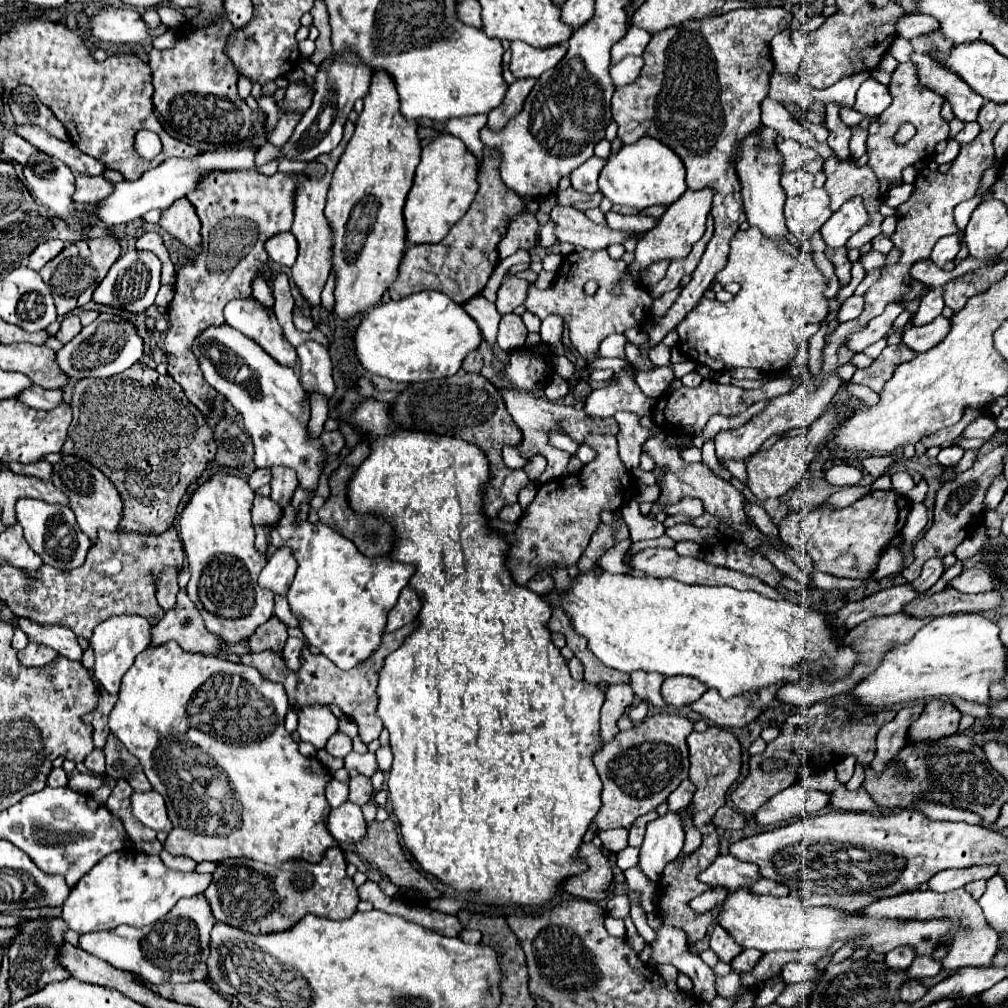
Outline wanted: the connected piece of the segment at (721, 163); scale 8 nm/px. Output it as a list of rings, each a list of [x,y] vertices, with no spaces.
[[[756,7],[750,9],[736,9],[726,15],[712,15],[702,17],[696,21],[686,21],[676,27],[668,27],[652,35],[646,51],[644,51],[644,67],[640,77],[626,85],[616,87],[612,97],[612,119],[618,123],[618,139],[626,145],[638,141],[640,137],[656,137],[666,143],[674,153],[682,159],[686,167],[686,183],[688,189],[702,189],[710,187],[714,191],[712,199],[712,217],[714,217],[714,235],[706,245],[706,251],[692,273],[690,283],[680,291],[674,305],[662,317],[652,317],[644,323],[644,331],[648,333],[648,341],[638,345],[640,353],[648,353],[656,347],[676,325],[692,311],[698,301],[702,299],[704,291],[712,285],[716,273],[726,265],[728,259],[728,243],[732,235],[738,231],[738,225],[746,219],[740,185],[734,171],[734,157],[738,143],[760,127],[760,105],[768,93],[768,79],[770,79],[770,41],[776,33],[792,23],[792,13],[781,7]]]

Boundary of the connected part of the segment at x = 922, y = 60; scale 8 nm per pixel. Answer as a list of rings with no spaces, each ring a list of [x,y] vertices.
[[[912,55],[912,61],[918,65],[920,81],[938,91],[952,107],[952,113],[962,123],[976,121],[984,99],[978,93],[974,93],[956,73],[934,61],[930,55]]]

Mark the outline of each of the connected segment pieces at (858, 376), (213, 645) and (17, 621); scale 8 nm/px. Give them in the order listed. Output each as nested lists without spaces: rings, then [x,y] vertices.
[[[904,343],[890,345],[874,359],[874,363],[870,367],[858,369],[850,381],[856,385],[866,385],[878,393],[878,391],[882,391],[884,383],[890,379],[894,367],[904,361],[910,361],[914,357],[916,357],[916,353],[912,349],[906,349]]]
[[[180,589],[176,607],[166,611],[164,617],[152,627],[152,645],[156,647],[166,641],[176,641],[184,647],[184,651],[206,655],[216,655],[220,651],[218,645],[222,643],[216,635],[206,631],[198,609],[186,595],[186,589]]]
[[[14,617],[12,625],[20,627],[28,641],[36,643],[36,645],[46,645],[52,647],[54,651],[58,651],[62,657],[80,661],[82,659],[82,649],[76,643],[76,635],[64,627],[64,625],[46,625],[46,623],[34,623],[32,619],[26,617]]]

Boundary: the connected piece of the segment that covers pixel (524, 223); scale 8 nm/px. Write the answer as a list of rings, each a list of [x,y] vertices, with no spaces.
[[[532,213],[516,215],[508,223],[506,235],[502,237],[502,241],[498,245],[500,259],[506,259],[508,255],[512,255],[520,247],[524,247],[524,249],[534,247],[536,245],[536,231],[538,231],[538,221]]]

